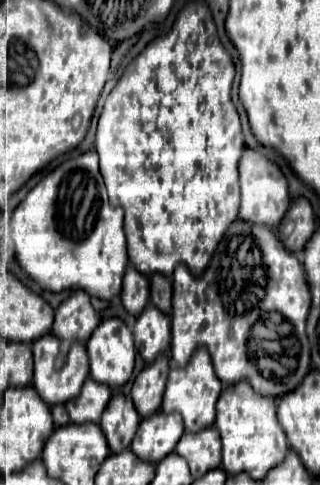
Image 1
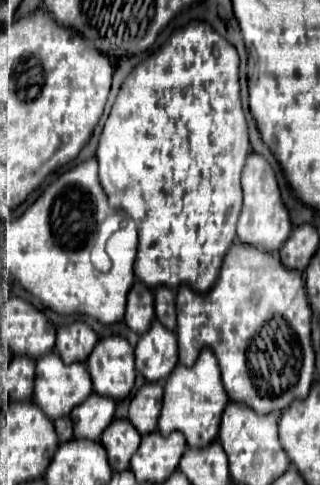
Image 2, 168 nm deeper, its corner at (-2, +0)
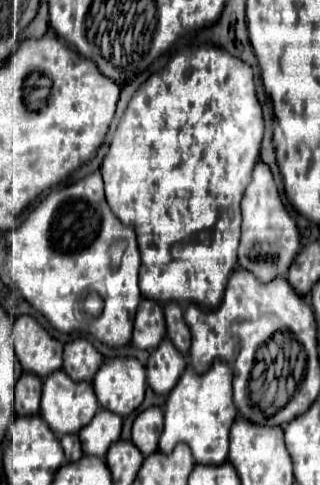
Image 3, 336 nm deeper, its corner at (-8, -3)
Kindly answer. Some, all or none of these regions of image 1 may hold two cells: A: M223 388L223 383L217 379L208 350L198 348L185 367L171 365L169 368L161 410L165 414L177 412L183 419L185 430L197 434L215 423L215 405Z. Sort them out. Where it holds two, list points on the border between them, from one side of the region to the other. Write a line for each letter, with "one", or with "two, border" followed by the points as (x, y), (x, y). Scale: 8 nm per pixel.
A: one

